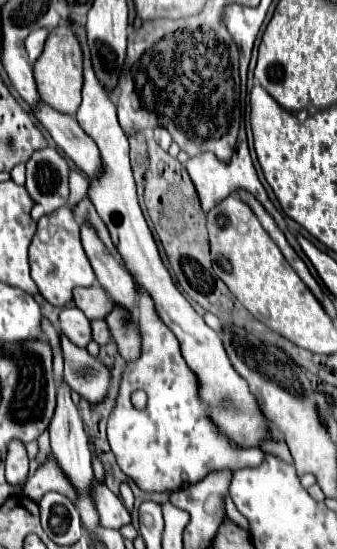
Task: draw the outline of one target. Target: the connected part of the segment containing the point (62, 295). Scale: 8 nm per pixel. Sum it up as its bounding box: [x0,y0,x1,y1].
[29,207,95,307]

